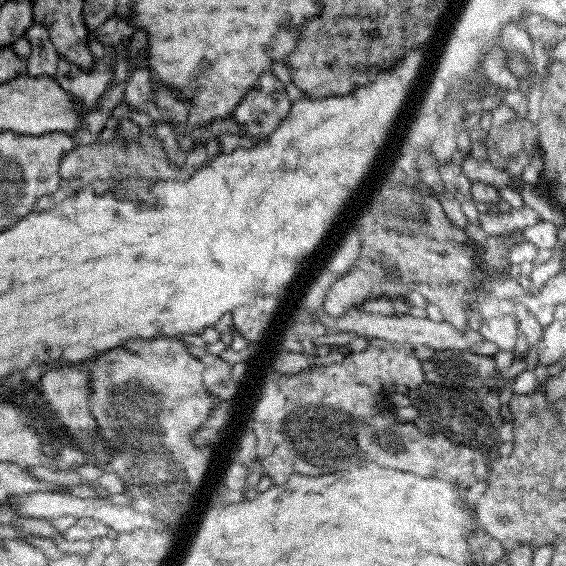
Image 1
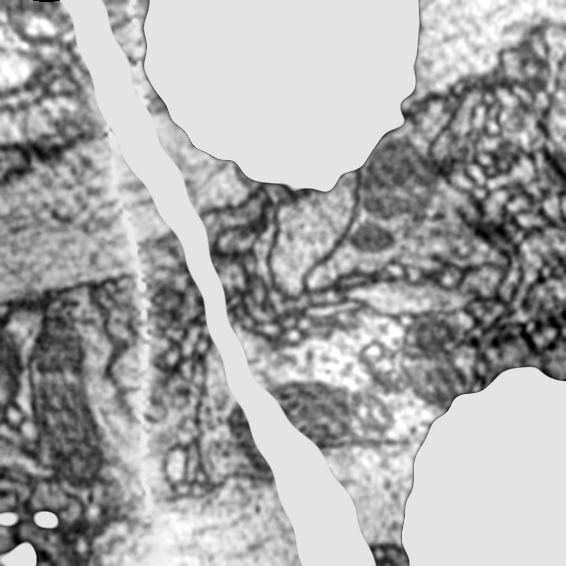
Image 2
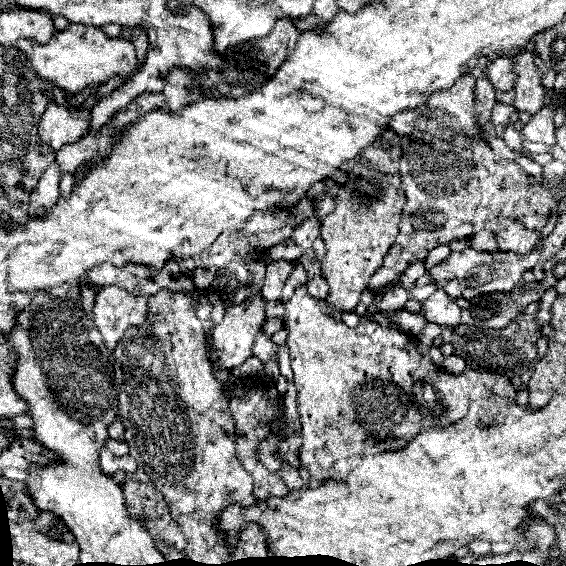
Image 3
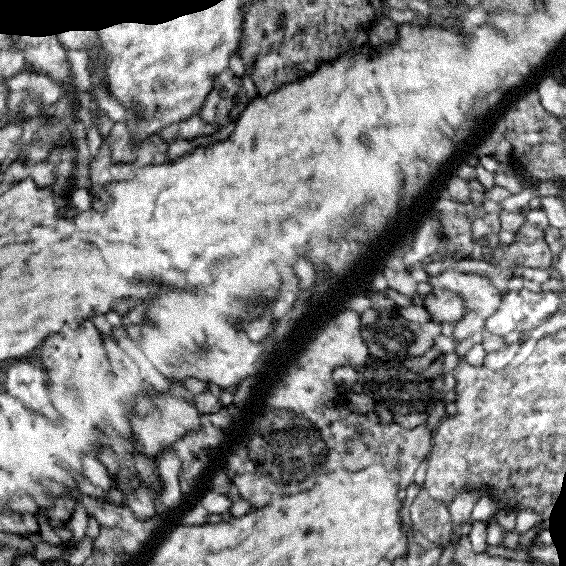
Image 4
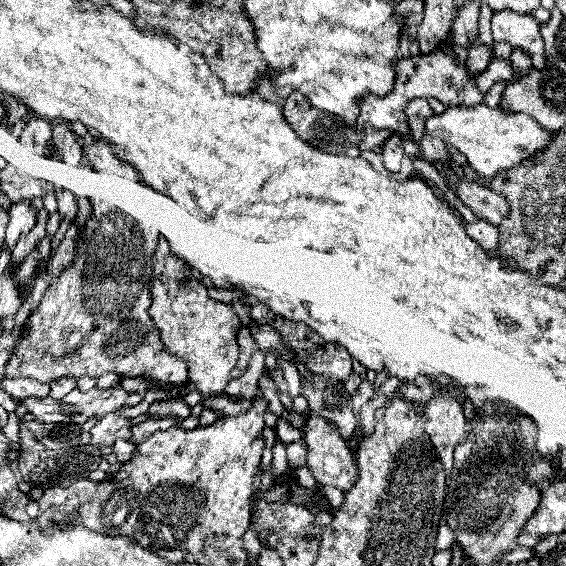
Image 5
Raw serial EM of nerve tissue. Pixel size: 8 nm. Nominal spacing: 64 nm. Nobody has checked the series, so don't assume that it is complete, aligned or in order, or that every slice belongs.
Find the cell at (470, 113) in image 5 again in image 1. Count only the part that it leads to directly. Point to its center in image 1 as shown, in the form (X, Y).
(29, 107)

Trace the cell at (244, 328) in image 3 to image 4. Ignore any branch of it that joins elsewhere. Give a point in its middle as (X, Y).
(161, 422)

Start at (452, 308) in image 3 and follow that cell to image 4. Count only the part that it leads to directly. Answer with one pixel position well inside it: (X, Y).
(292, 426)

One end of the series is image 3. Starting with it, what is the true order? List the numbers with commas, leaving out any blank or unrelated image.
3, 5, 2, 1, 4

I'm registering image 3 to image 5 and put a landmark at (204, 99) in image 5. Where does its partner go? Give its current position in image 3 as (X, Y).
(375, 22)

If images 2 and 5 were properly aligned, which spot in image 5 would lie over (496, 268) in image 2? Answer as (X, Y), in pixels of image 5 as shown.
(15, 386)

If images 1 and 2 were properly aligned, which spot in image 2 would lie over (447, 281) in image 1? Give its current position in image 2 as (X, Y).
(432, 246)

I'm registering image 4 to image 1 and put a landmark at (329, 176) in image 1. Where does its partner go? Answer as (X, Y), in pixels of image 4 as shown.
(279, 171)

